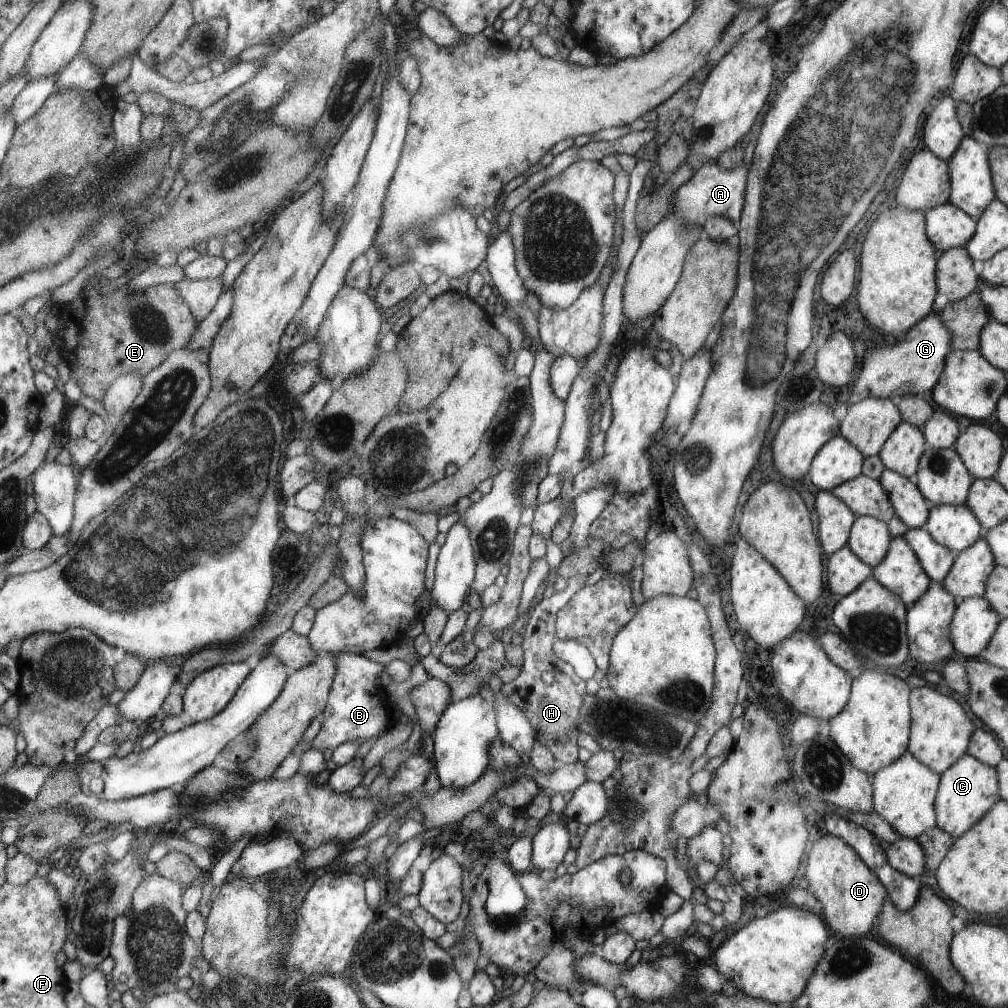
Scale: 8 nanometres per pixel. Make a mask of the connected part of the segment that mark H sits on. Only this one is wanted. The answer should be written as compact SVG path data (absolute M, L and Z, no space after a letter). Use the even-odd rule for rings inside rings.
M577 575L566 580L567 587L563 592L552 594L549 598L538 598L534 601L533 610L519 633L522 637L522 663L519 674L509 682L502 683L500 691L506 695L516 707L523 709L526 719L531 725L535 738L539 744L547 747L557 764L568 765L577 761L577 733L578 708L585 690L585 681L577 676L573 667L554 655L552 642L555 637L555 617L558 610L567 604L571 595L579 590L587 576ZM543 672L553 673L553 682L545 684L541 680Z

